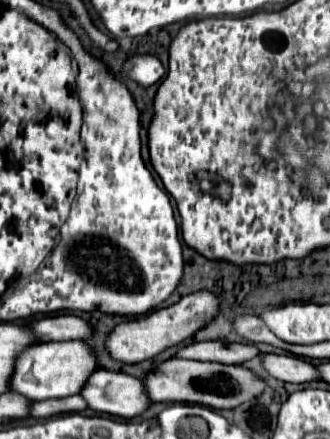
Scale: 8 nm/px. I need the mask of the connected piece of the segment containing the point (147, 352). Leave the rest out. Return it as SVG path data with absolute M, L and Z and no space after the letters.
M196 292L190 296L184 296L180 302L154 310L152 314L138 316L126 322L120 322L112 328L112 332L106 336L106 350L112 360L124 362L124 364L136 364L142 360L148 360L156 354L160 354L164 348L176 346L178 342L190 338L196 330L206 326L218 312L218 300L210 292Z

